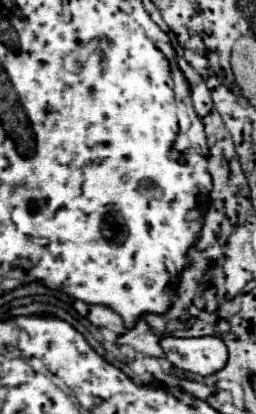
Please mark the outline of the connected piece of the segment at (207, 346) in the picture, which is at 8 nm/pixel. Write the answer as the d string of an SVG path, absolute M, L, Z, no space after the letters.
M163 337L161 347L165 351L165 357L173 363L173 367L197 375L215 375L225 367L229 357L225 343L217 337Z

